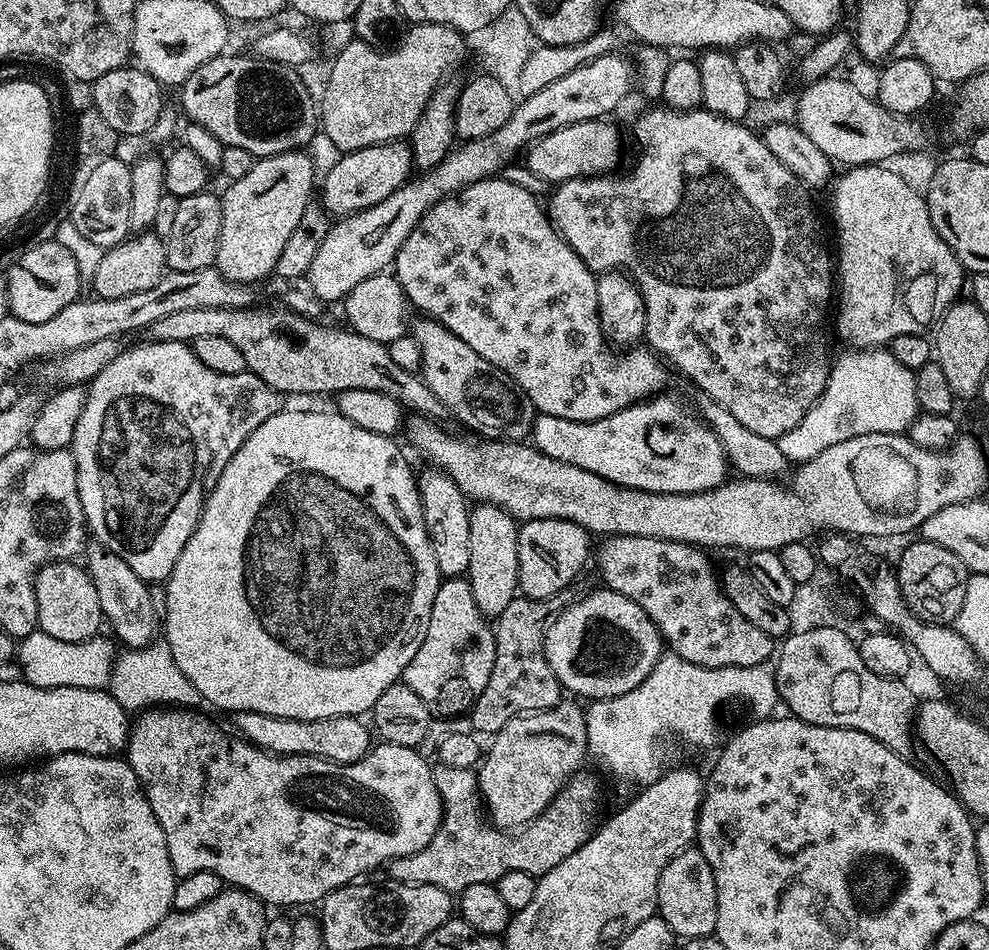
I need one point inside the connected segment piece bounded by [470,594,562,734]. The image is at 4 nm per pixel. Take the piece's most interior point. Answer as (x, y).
(521, 682)

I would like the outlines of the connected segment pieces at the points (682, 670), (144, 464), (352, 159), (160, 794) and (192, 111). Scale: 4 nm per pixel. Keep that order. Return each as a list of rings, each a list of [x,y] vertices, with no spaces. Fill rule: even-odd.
[[[671,652],[665,653],[661,656],[660,660],[655,664],[654,670],[647,675],[647,677],[636,687],[634,690],[627,691],[626,694],[615,696],[614,698],[602,699],[591,701],[589,706],[585,709],[586,730],[587,730],[587,742],[589,755],[594,758],[599,758],[601,764],[614,773],[615,778],[622,782],[626,787],[632,788],[631,790],[639,790],[646,786],[653,785],[658,778],[664,776],[667,771],[668,765],[666,765],[666,738],[676,738],[682,742],[685,742],[688,746],[694,746],[696,748],[710,748],[718,740],[720,732],[718,730],[718,724],[716,722],[716,712],[718,707],[732,701],[738,701],[746,704],[755,714],[755,717],[759,719],[767,719],[773,712],[775,707],[777,708],[779,703],[779,696],[776,688],[776,668],[773,661],[766,663],[758,663],[756,666],[730,666],[730,667],[704,667],[698,666],[697,663],[688,662],[678,655],[674,655]]]
[[[145,338],[133,348],[125,347],[118,358],[114,358],[114,362],[110,362],[110,366],[103,368],[87,385],[84,409],[78,418],[78,426],[74,426],[74,438],[70,445],[78,470],[78,498],[82,502],[84,523],[91,539],[122,558],[122,562],[126,562],[126,566],[130,566],[130,570],[134,570],[134,574],[138,574],[138,578],[149,585],[156,586],[156,583],[159,585],[167,581],[168,575],[174,570],[174,564],[178,562],[178,554],[182,554],[186,542],[190,542],[190,534],[194,534],[198,526],[200,511],[204,509],[206,499],[206,485],[220,477],[222,470],[226,470],[226,462],[238,454],[242,442],[246,442],[246,438],[250,438],[250,434],[254,434],[254,430],[258,430],[266,418],[281,411],[281,408],[281,397],[269,384],[264,384],[262,378],[247,370],[238,374],[218,374],[218,370],[210,370],[210,366],[202,366],[202,362],[198,362],[198,354],[194,354],[191,344]]]
[[[404,140],[366,146],[362,150],[345,152],[339,158],[341,160],[322,176],[322,188],[324,184],[322,207],[325,212],[336,218],[352,216],[382,202],[382,198],[390,198],[394,190],[409,182],[414,172],[412,150]]]
[[[153,706],[141,711],[131,721],[128,734],[128,765],[134,770],[138,782],[144,788],[146,798],[166,834],[166,850],[170,854],[170,862],[177,877],[198,874],[200,870],[210,870],[210,874],[218,874],[218,878],[223,880],[225,885],[241,888],[243,892],[257,896],[265,905],[315,905],[342,885],[367,877],[364,876],[367,872],[380,867],[383,869],[391,861],[422,850],[422,846],[426,846],[430,838],[434,838],[444,807],[440,805],[438,786],[434,786],[433,765],[427,764],[419,756],[421,753],[417,749],[380,742],[353,764],[335,764],[317,756],[274,756],[231,731],[223,732],[214,721],[207,720],[206,717],[199,716],[200,714],[199,711],[181,706]]]
[[[252,54],[218,55],[198,66],[198,70],[194,70],[194,74],[184,80],[179,89],[180,104],[191,123],[206,126],[206,130],[222,141],[225,148],[238,146],[241,150],[250,150],[250,154],[257,158],[304,150],[318,136],[318,104],[314,96],[312,100],[300,75],[297,69],[261,60]]]

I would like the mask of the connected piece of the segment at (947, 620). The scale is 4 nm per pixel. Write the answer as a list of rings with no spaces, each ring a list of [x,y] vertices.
[[[916,538],[913,544],[904,548],[900,561],[894,564],[896,581],[902,590],[902,598],[906,598],[906,606],[919,620],[926,624],[951,625],[956,619],[958,610],[962,610],[962,602],[966,599],[968,585],[968,567],[950,550],[938,546],[923,538]]]

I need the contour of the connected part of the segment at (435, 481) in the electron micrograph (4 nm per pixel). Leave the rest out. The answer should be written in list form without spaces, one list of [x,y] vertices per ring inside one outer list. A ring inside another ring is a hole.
[[[431,466],[425,467],[425,472],[422,471],[416,478],[416,489],[420,491],[420,501],[422,502],[422,510],[424,511],[424,521],[426,522],[426,530],[428,531],[428,537],[430,538],[430,546],[434,550],[434,562],[438,562],[438,570],[441,577],[444,578],[460,578],[465,575],[470,566],[470,518],[468,517],[470,511],[469,501],[462,494],[462,490],[458,490],[458,486],[454,486],[454,482],[445,472],[440,471],[439,468],[433,468]]]

